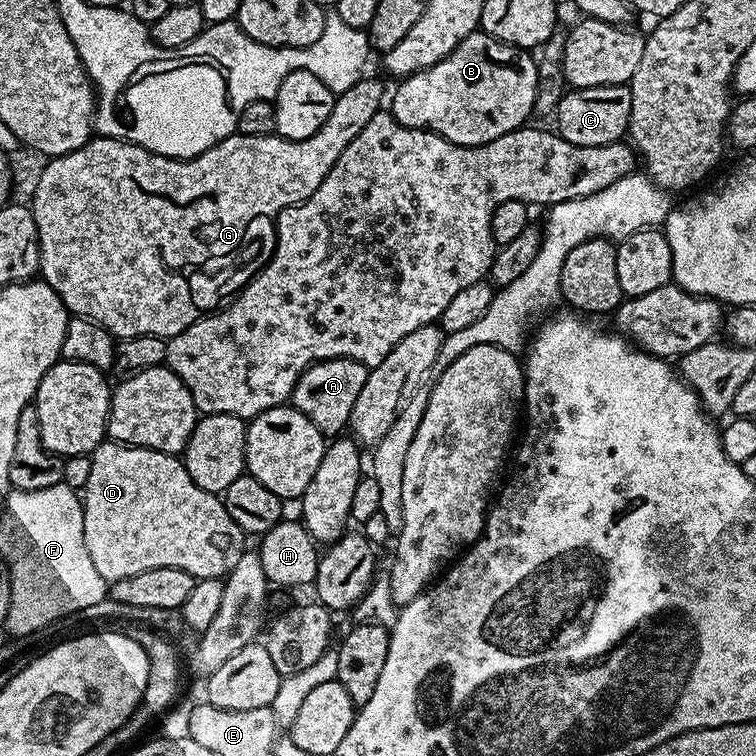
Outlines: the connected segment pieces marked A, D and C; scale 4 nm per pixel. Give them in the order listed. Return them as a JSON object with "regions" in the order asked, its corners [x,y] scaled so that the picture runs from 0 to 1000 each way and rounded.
{"regions":[[[[463,474],[423,476],[419,481],[413,481],[394,500],[384,525],[385,538],[394,541],[399,548],[405,548],[405,553],[410,553],[410,558],[415,558],[415,563],[421,563],[421,569],[429,578],[448,578],[454,573],[450,570],[456,570],[460,566],[460,554],[468,542],[468,532],[474,532],[474,521],[478,519],[479,511],[484,511],[488,491],[488,487],[481,481],[475,481],[472,476]]],[[[139,585],[131,587],[120,601],[119,632],[114,632],[114,643],[108,647],[111,664],[111,710],[114,712],[114,728],[119,728],[119,738],[124,743],[130,759],[140,769],[172,765],[172,759],[188,759],[188,754],[204,754],[205,751],[239,751],[246,759],[259,763],[261,767],[290,767],[302,761],[310,749],[315,749],[315,738],[325,728],[325,706],[299,680],[299,669],[295,660],[284,651],[267,648],[254,636],[251,627],[245,622],[242,612],[231,602],[221,598],[205,598],[197,593],[177,593],[167,587]]],[[[831,111],[780,114],[747,120],[733,149],[734,173],[759,193],[802,193],[827,184],[833,161],[836,119]]]]}

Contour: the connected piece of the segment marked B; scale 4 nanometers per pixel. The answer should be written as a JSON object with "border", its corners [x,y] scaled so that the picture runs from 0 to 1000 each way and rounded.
{"border":[[[631,40],[623,42],[585,82],[528,107],[524,123],[516,127],[519,153],[538,169],[561,169],[566,175],[578,175],[602,190],[642,190],[664,177],[675,177],[683,169],[700,163],[698,153],[705,152],[708,122],[712,114],[709,79],[697,67],[665,58],[647,42]]]}

